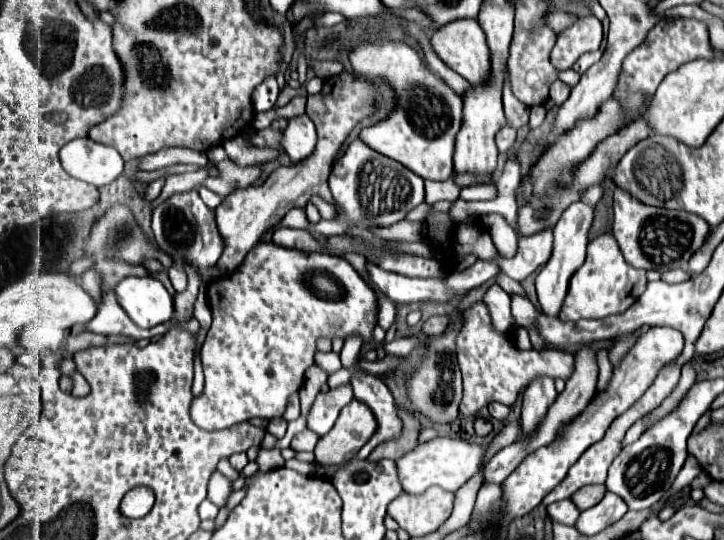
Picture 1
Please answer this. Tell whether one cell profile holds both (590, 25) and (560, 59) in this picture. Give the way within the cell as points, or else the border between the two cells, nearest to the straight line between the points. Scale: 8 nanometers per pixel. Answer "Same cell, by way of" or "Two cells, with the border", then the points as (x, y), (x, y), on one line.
Same cell, by way of (565, 63)

